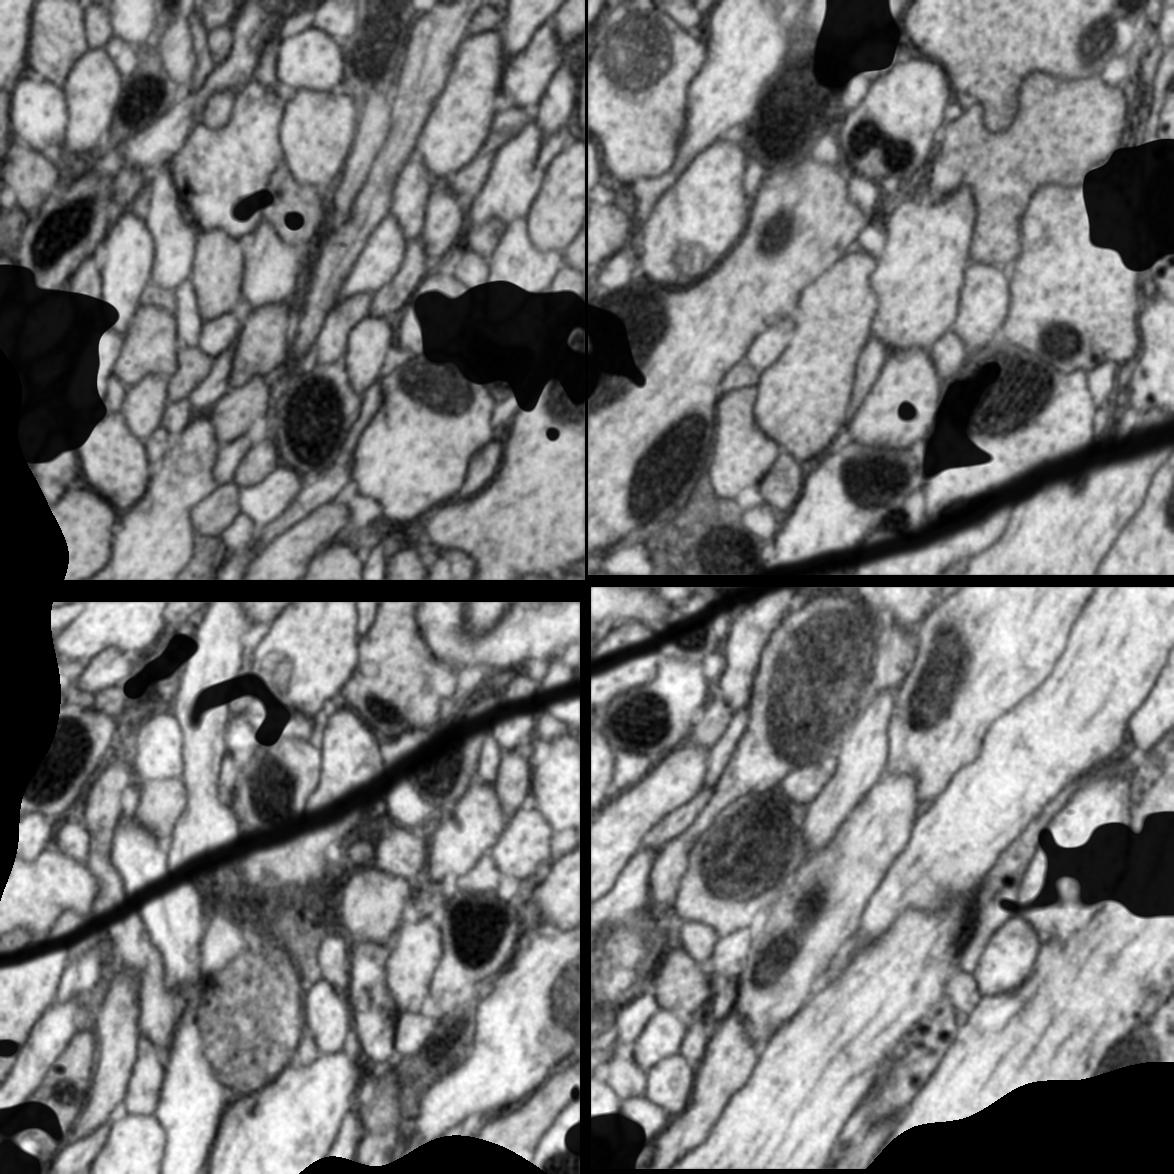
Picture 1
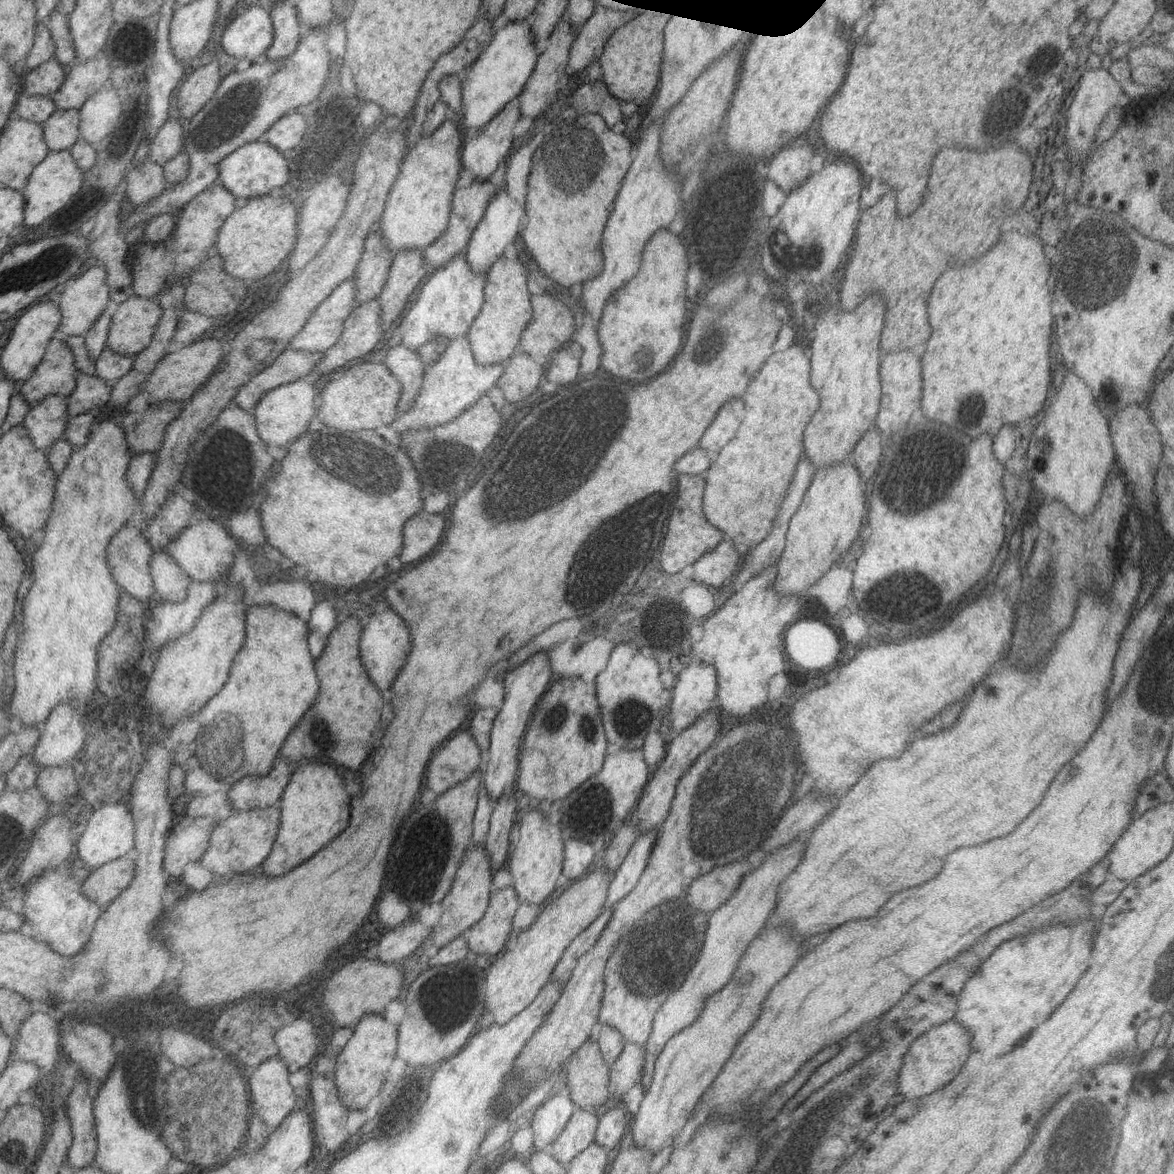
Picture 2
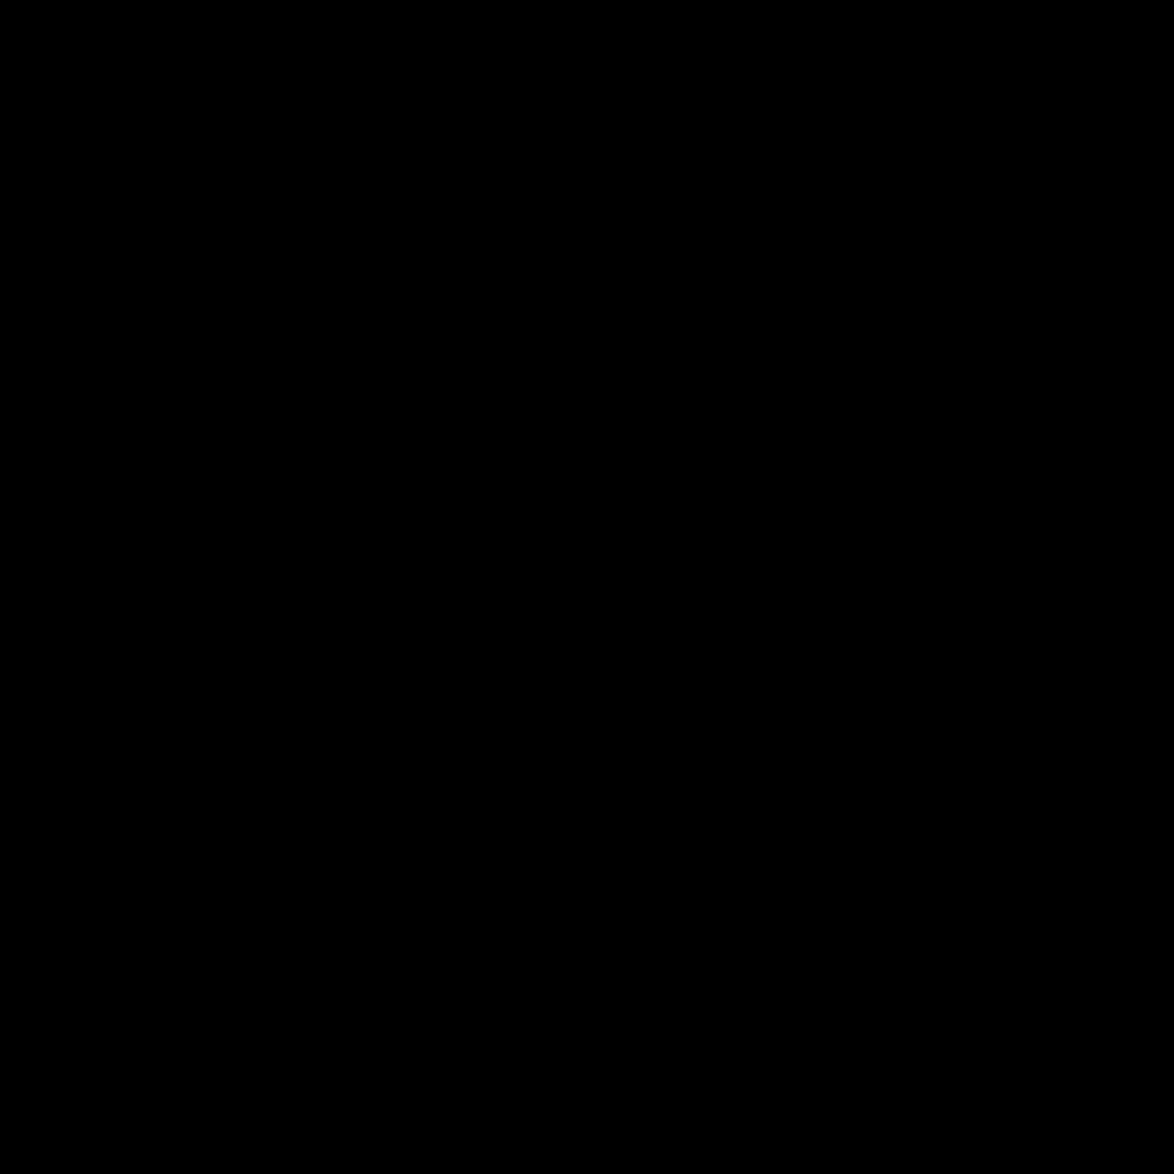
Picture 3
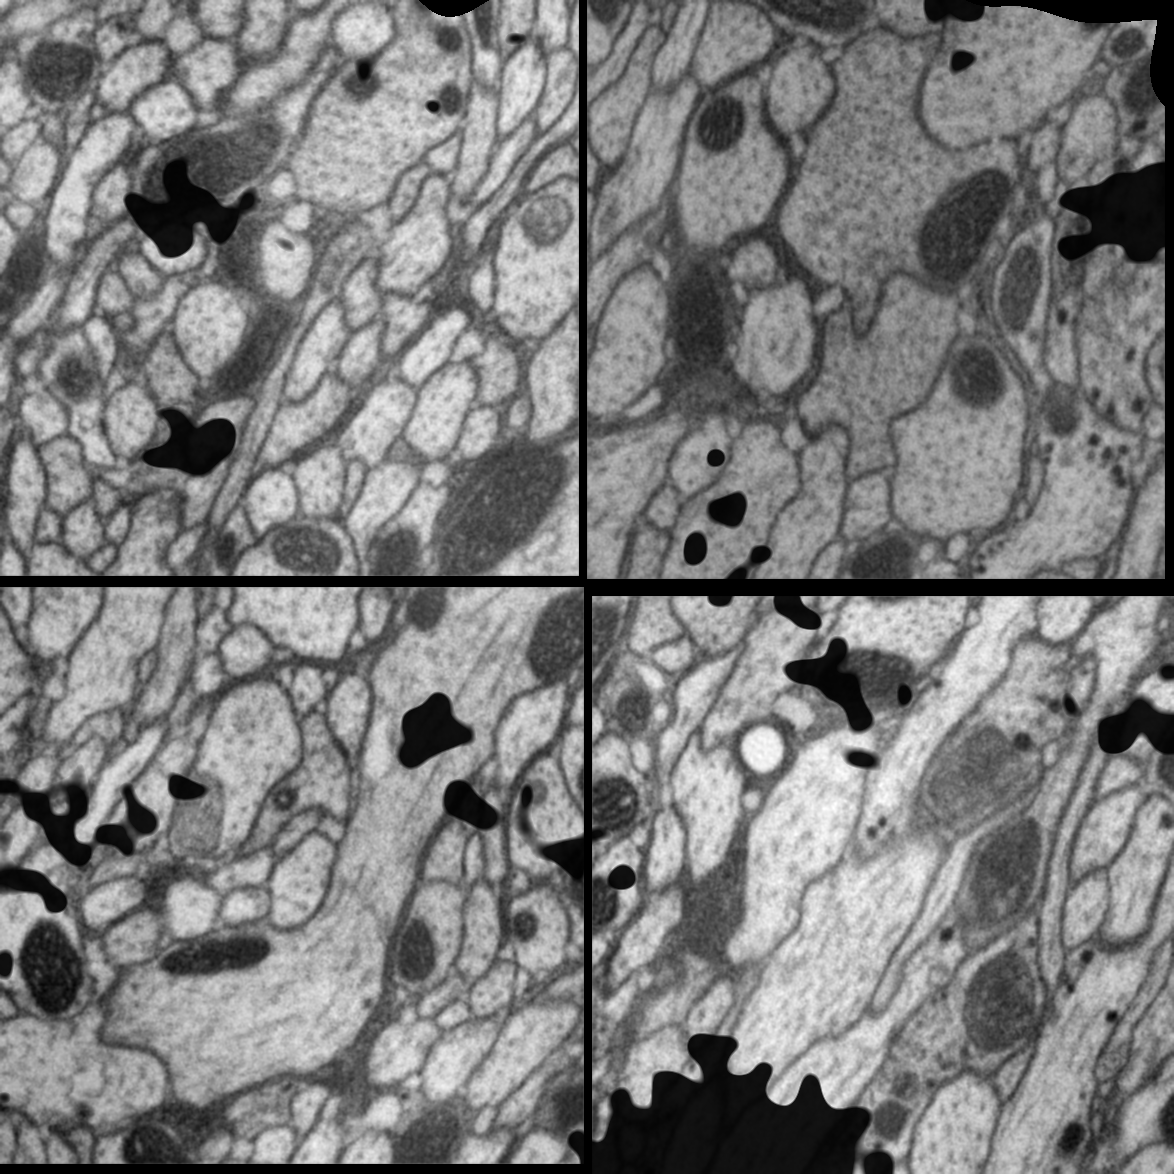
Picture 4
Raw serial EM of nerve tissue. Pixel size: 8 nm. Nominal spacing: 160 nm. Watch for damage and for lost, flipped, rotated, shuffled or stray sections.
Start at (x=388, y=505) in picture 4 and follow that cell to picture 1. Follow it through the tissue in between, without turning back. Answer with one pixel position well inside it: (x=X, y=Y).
(x=519, y=269)

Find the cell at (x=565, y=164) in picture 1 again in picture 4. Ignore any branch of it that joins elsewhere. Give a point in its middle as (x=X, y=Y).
(x=447, y=398)

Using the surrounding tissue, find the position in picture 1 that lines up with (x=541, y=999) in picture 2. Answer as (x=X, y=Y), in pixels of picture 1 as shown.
(x=603, y=902)

